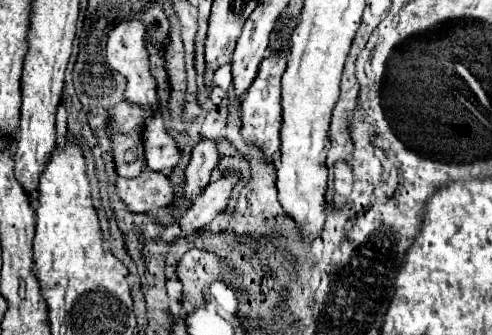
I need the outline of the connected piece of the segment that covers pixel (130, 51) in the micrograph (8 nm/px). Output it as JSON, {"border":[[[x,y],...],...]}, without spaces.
{"border":[[[126,20],[110,32],[106,50],[108,50],[108,64],[114,70],[118,70],[122,76],[126,76],[126,80],[128,80],[128,86],[124,90],[124,100],[150,110],[158,98],[156,98],[156,82],[150,76],[150,68],[148,68],[148,54],[146,54],[146,46],[144,46],[146,37],[144,26],[138,20]]]}

